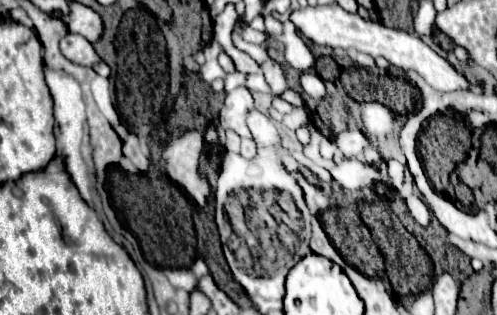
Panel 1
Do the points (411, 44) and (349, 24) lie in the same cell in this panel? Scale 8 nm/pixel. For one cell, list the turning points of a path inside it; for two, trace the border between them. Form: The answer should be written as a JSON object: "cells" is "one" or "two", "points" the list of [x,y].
{"cells":"one","points":[[378,38]]}

